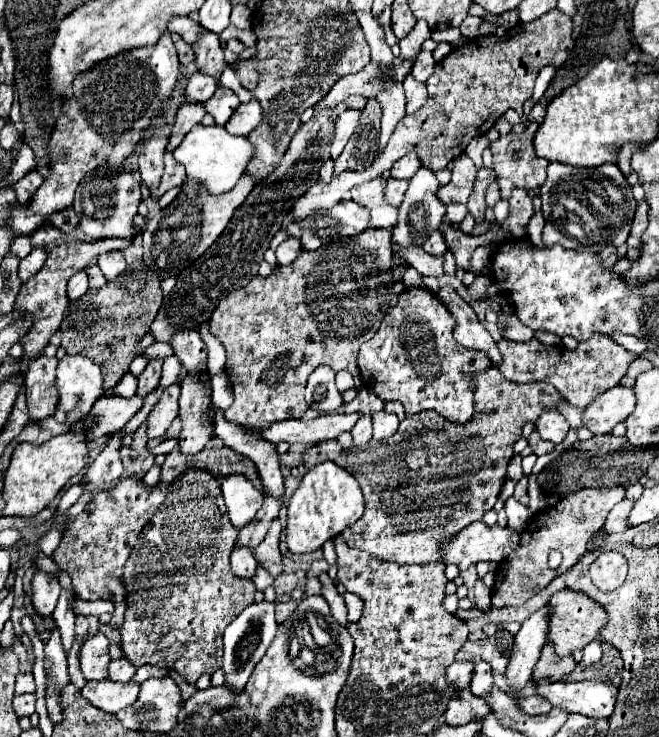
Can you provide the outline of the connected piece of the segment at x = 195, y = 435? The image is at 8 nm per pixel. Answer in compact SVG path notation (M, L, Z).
M190 375L182 379L180 393L180 453L184 457L194 457L204 449L204 445L212 439L212 429L204 427L204 411L210 409L210 391L200 387Z

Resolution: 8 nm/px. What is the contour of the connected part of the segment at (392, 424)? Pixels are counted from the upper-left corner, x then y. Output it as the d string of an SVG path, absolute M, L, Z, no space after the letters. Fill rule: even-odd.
M384 411L374 413L372 415L372 427L374 427L374 439L376 441L388 439L398 429L398 417L390 415L390 413L384 413Z

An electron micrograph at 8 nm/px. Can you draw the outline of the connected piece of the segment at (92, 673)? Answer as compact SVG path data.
M102 631L92 635L92 639L84 639L84 647L80 647L80 669L86 681L100 681L106 677L106 667L110 663L108 655L108 639Z

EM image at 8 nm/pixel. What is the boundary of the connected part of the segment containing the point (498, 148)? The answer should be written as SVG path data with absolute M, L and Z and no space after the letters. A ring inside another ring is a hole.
M528 123L522 133L506 133L506 135L500 135L496 141L490 143L490 149L494 153L494 171L496 171L496 177L498 177L502 199L508 199L510 191L514 187L520 187L520 189L528 191L528 189L540 187L546 179L548 161L540 159L534 153L534 145L532 145L536 129L538 129L538 123Z

